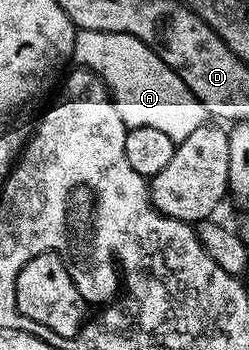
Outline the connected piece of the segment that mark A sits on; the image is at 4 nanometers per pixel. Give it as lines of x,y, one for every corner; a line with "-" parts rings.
78,30
73,59
81,62
78,64
84,70
95,72
109,88
109,94
120,109
126,128
159,129
179,144
191,137
195,129
206,126
207,112
203,104
150,47
143,45
143,41
127,33

